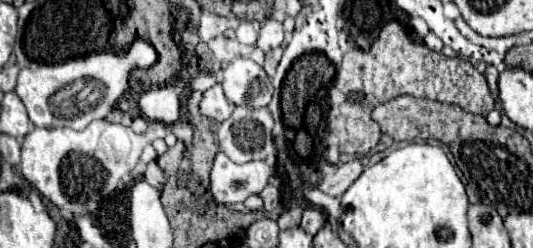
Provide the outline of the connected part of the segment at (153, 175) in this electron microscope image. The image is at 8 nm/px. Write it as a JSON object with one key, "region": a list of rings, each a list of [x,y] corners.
{"region":[[[152,161],[152,163],[148,163],[146,165],[146,173],[144,173],[144,179],[148,181],[148,183],[152,183],[152,187],[156,187],[158,191],[162,191],[162,187],[164,187],[164,171],[158,167],[158,163],[156,161]]]}

